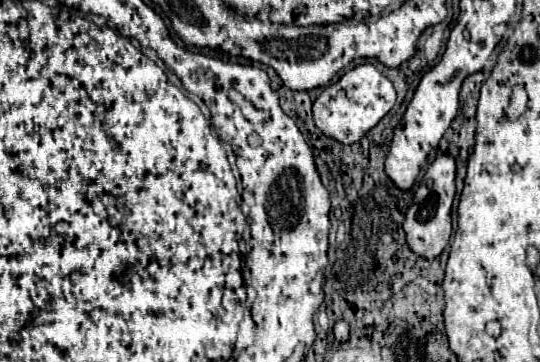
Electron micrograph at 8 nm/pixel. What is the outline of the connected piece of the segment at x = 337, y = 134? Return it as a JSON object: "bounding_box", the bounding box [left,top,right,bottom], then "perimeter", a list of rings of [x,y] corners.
{"bounding_box":[313,65,395,145],"perimeter":[[[357,65],[347,71],[337,83],[323,89],[313,103],[313,119],[319,131],[345,145],[359,141],[369,129],[373,129],[395,105],[395,89],[391,81],[381,75],[373,65]]]}

